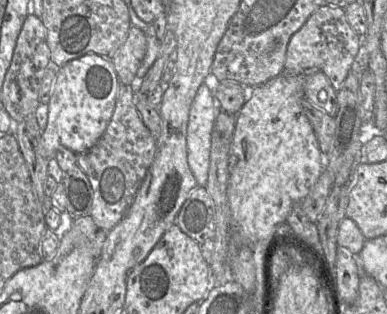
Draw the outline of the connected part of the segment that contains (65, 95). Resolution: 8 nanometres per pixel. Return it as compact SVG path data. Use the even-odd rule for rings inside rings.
M95 53L86 54L57 68L57 76L48 103L48 122L42 131L45 157L47 159L55 157L59 148L68 148L76 155L92 148L105 132L114 113L118 87L119 79L113 62Z

